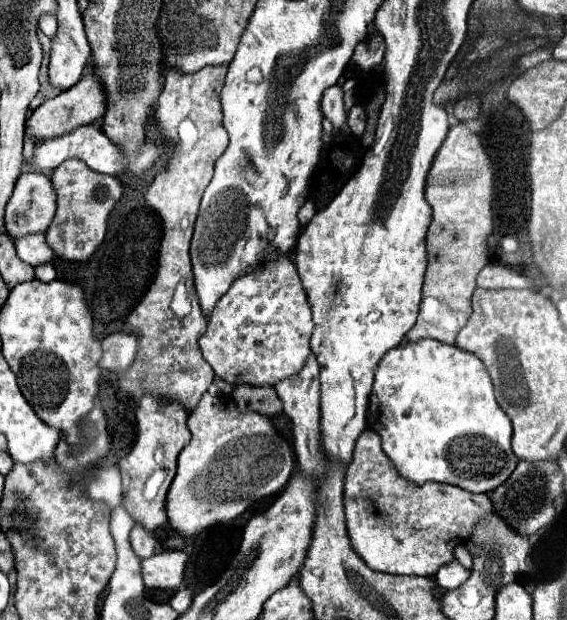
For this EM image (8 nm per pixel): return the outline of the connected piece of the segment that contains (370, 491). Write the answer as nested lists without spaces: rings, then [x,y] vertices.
[[[367,428],[357,438],[353,458],[347,464],[343,506],[351,548],[371,570],[405,576],[433,576],[441,564],[453,560],[453,548],[457,544],[465,544],[465,540],[471,536],[475,522],[491,508],[491,498],[487,494],[469,494],[467,490],[451,484],[427,482],[423,486],[417,486],[401,478],[389,456],[385,456],[377,432],[373,432],[373,428]]]

